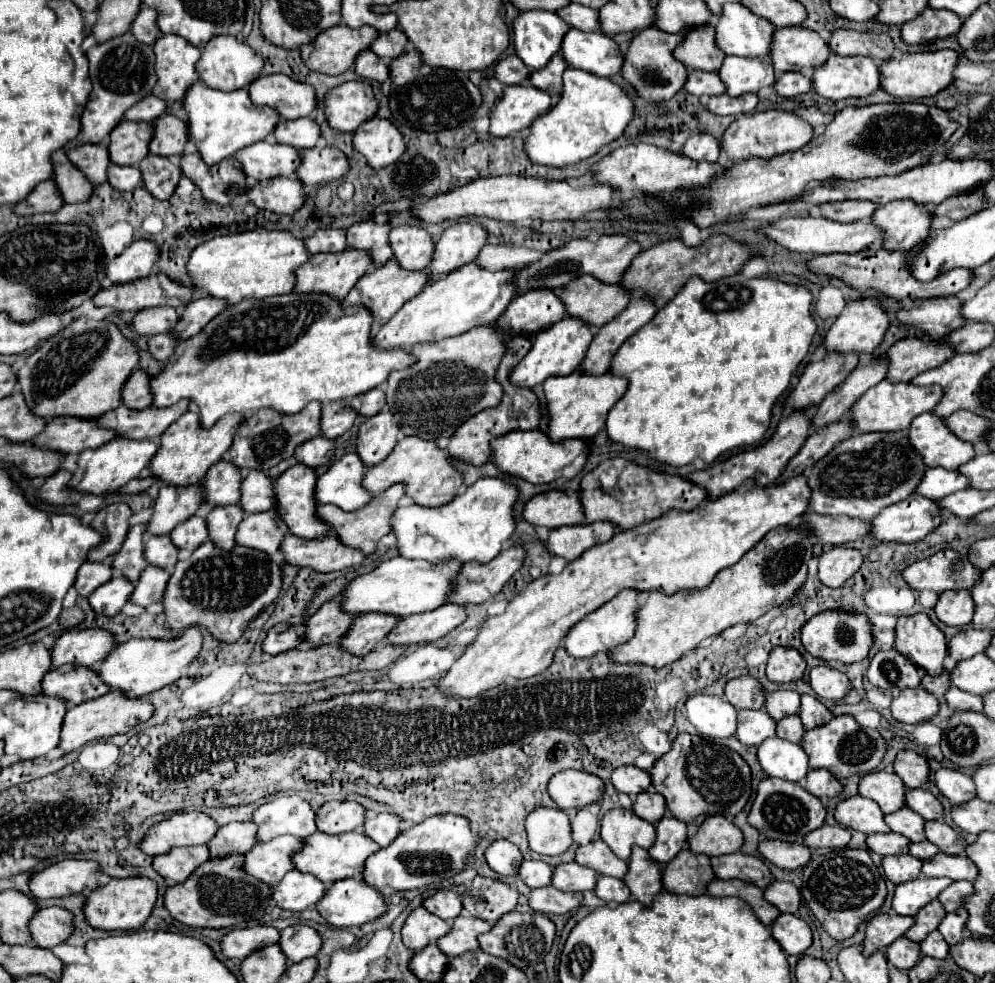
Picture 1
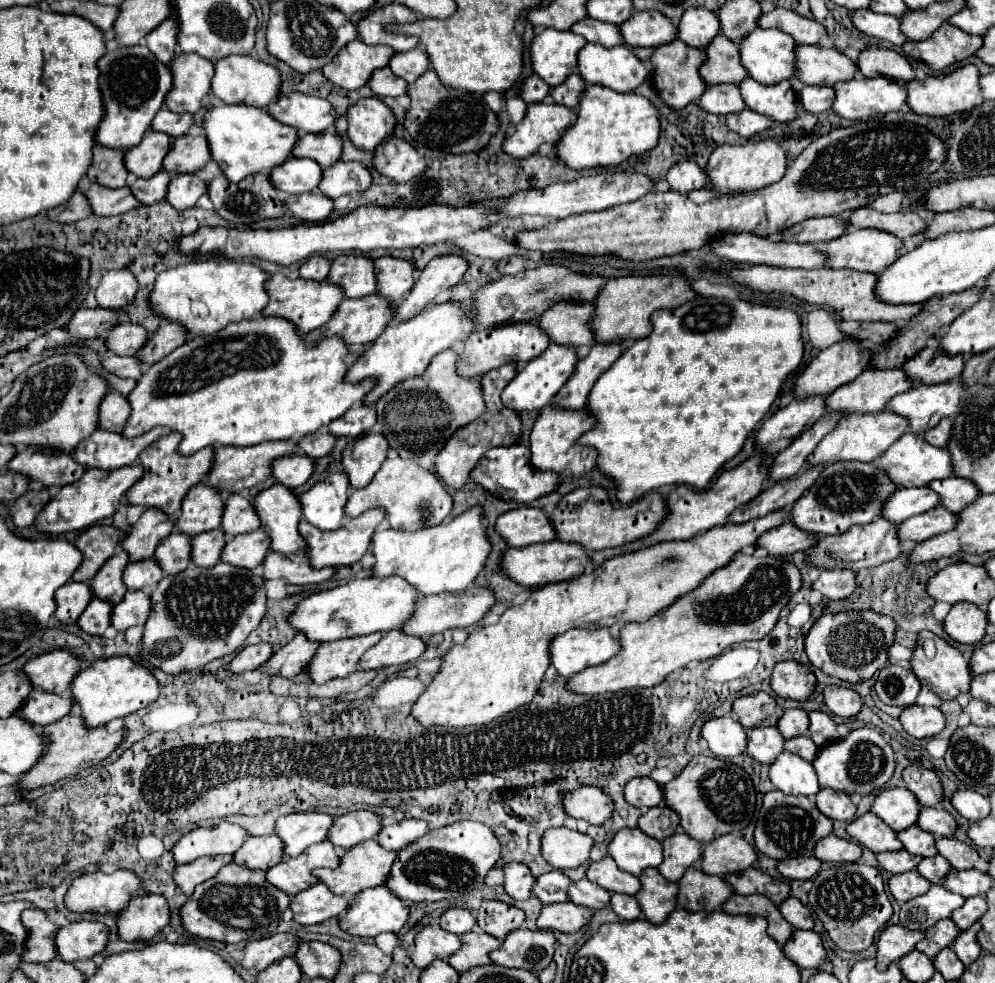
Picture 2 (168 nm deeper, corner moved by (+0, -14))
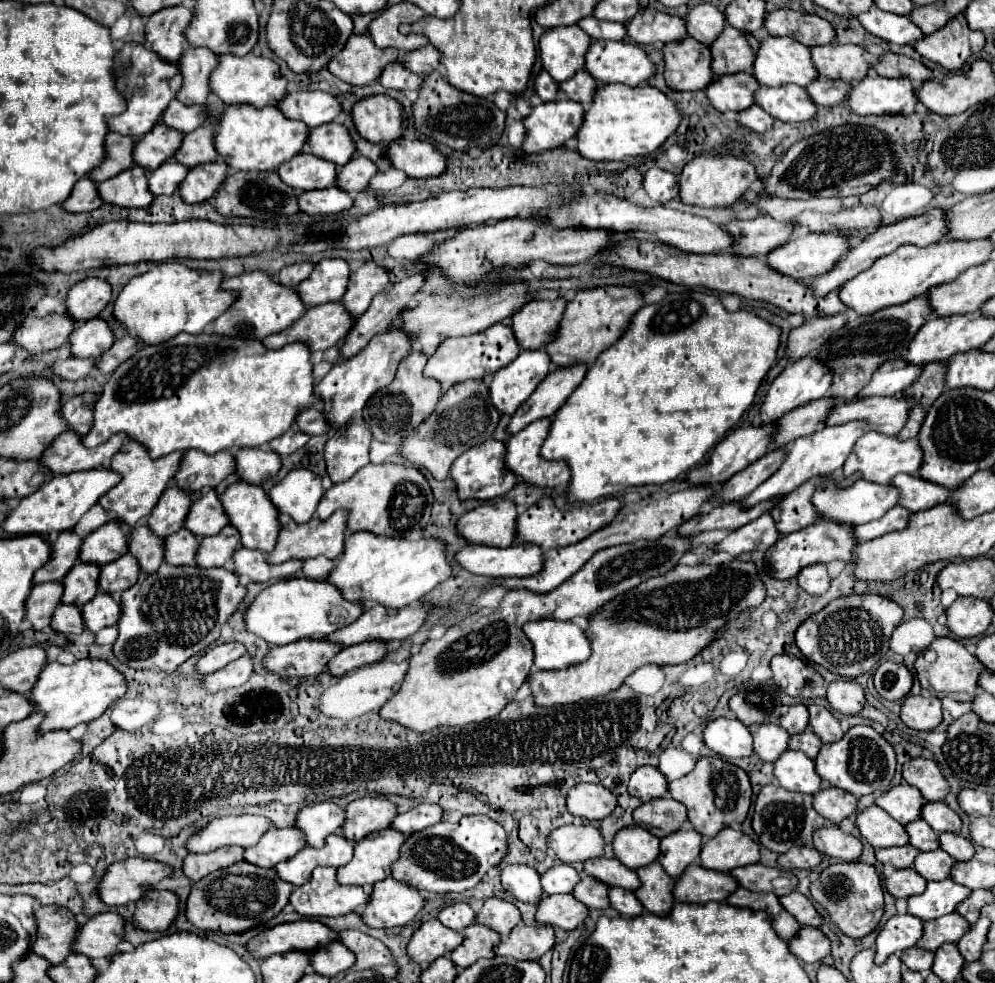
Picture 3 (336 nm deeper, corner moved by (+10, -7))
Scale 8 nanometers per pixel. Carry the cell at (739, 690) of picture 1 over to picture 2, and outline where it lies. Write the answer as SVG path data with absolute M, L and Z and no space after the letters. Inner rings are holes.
M767 692L741 696L733 702L733 714L745 728L777 726L777 702Z

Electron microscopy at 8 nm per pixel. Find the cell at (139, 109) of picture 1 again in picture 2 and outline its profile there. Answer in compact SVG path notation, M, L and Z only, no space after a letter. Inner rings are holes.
M161 108L153 120L153 130L167 132L169 136L185 136L187 130L193 126L193 114L175 114L167 108Z

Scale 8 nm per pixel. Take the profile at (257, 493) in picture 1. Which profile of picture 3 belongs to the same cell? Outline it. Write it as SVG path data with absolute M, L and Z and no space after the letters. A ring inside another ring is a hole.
M211 489L205 497L195 501L189 509L185 529L189 529L193 535L215 535L225 525L229 525L229 517L225 515L225 509L221 505L221 499L215 489Z

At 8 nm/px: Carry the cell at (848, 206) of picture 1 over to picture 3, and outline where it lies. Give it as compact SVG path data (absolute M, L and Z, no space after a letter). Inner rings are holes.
M759 215L751 221L733 219L725 227L735 237L735 253L749 257L765 257L773 249L781 247L793 235L793 221L775 221L769 215Z

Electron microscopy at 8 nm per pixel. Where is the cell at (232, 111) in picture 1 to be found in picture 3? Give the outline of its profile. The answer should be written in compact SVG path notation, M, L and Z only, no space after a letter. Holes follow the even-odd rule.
M227 105L215 129L215 149L231 171L277 171L281 163L301 153L309 127L283 117L277 107L253 109L253 105Z

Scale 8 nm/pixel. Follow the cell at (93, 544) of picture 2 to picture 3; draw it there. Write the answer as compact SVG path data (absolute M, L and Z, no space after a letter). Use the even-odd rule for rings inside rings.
M75 531L59 533L55 545L51 547L51 561L35 573L33 581L35 583L61 581L71 571L71 567L77 563L81 545L83 545L83 537L77 535Z

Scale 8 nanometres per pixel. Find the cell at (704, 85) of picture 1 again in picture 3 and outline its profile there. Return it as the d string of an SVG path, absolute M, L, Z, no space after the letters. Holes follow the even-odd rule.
M733 73L717 77L707 89L705 95L711 105L725 113L725 111L743 111L753 105L753 93L757 91L759 83L747 73Z

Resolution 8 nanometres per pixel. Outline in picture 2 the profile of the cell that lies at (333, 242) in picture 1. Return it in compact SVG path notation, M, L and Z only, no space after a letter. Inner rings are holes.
M313 256L309 258L309 262L301 264L299 268L299 276L305 278L305 280L315 280L315 282L321 282L327 278L327 272L329 272L329 262L321 256Z

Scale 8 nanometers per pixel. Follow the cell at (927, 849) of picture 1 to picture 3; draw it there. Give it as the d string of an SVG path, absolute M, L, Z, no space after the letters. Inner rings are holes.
M937 849L937 851L927 851L927 853L919 853L915 857L915 871L925 877L927 881L943 881L949 875L949 869L953 867L953 857L949 857L945 851Z

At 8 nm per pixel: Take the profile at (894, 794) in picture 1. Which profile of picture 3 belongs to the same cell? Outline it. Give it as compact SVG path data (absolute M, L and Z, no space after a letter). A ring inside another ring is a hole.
M899 783L875 799L875 805L885 809L901 825L907 825L907 823L919 819L923 803L925 803L925 799L921 797L919 789L915 789L907 783Z

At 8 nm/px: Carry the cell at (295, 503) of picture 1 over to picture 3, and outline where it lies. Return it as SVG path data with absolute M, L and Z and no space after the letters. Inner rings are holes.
M245 481L233 483L223 495L221 495L225 513L229 515L229 523L237 527L241 533L241 543L249 549L259 549L263 553L269 553L273 545L277 545L277 509L269 505L269 495L263 491L261 485L249 485Z

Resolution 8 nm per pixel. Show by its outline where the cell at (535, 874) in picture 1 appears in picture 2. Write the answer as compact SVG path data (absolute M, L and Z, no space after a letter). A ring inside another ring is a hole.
M553 870L553 872L547 872L537 878L533 892L543 904L565 902L565 900L569 900L569 896L567 896L569 884L571 884L569 876L565 876L561 870Z

